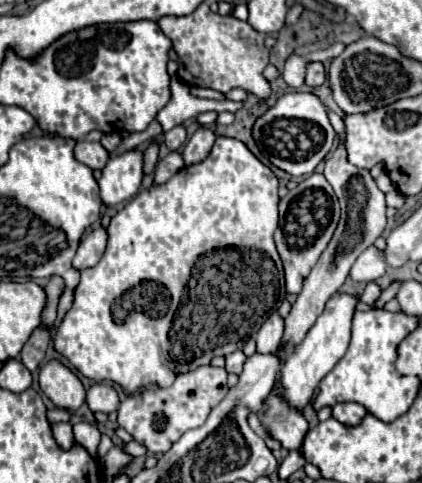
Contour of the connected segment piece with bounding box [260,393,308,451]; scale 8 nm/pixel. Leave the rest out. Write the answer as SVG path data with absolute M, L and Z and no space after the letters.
M272 393L264 399L260 421L264 429L270 433L270 437L276 439L288 451L300 449L302 439L308 431L308 423L304 415L296 413L296 409L288 409L284 401L276 401Z

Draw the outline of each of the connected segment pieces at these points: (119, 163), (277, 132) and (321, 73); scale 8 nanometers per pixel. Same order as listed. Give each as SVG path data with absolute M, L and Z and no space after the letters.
M132 149L108 161L98 181L100 195L106 205L118 205L138 193L142 177L144 177L142 159L144 159L142 151Z
M286 93L268 111L264 111L252 127L252 137L264 157L288 175L310 175L330 151L336 131L332 129L326 107L312 93Z
M310 63L306 67L306 83L312 87L318 87L326 81L326 69L322 63Z

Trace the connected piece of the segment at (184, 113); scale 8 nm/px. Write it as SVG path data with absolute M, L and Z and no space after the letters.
M172 77L170 91L172 91L172 97L170 97L168 105L162 111L158 111L158 115L156 115L156 121L162 125L164 133L176 125L182 125L186 119L196 117L200 113L206 113L206 111L216 111L216 113L232 111L232 113L236 113L244 105L242 101L230 101L230 99L212 101L212 99L192 97L186 83L180 81L178 77Z

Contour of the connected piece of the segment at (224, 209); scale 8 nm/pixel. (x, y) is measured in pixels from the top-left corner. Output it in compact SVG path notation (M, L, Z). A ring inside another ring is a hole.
M218 137L202 163L184 167L164 185L140 191L112 217L106 253L98 265L82 271L72 309L56 329L54 347L84 377L114 381L126 395L150 385L168 387L176 375L208 365L216 355L242 349L252 327L258 329L266 319L268 305L270 313L274 313L284 299L284 273L272 237L276 227L278 179L242 141ZM220 245L250 245L258 251L246 247L220 249ZM186 287L188 297L194 297L194 319L180 315L184 313L180 305Z

